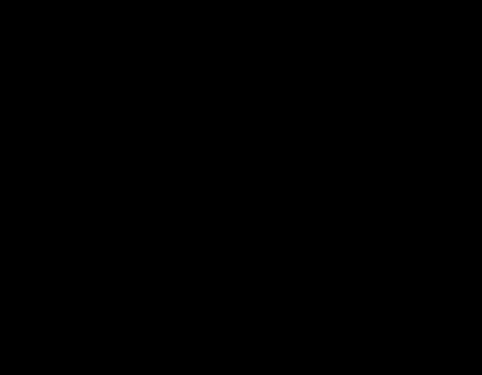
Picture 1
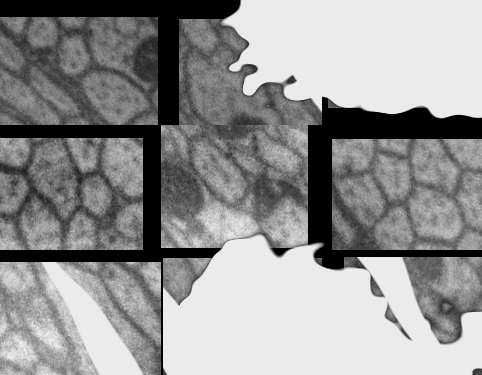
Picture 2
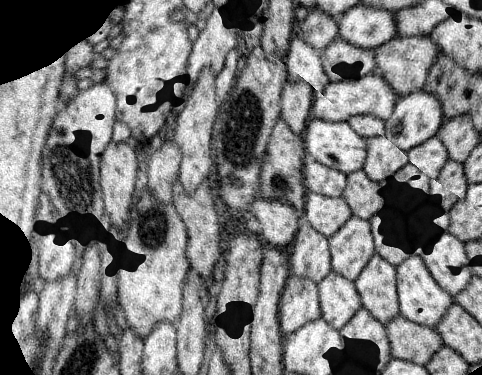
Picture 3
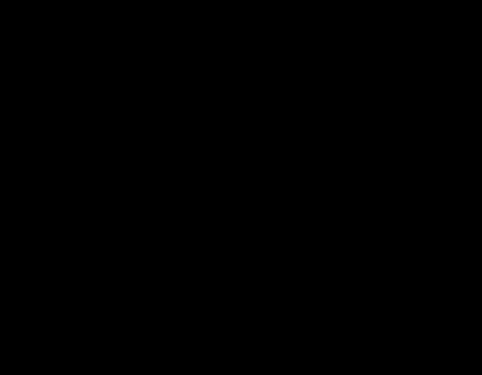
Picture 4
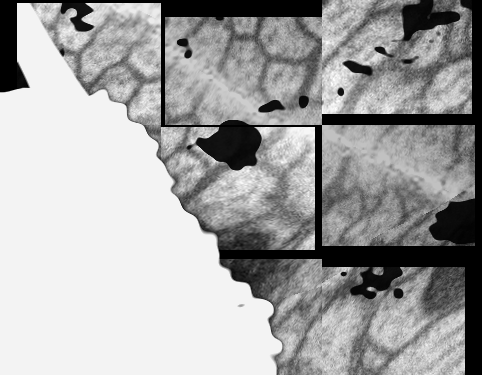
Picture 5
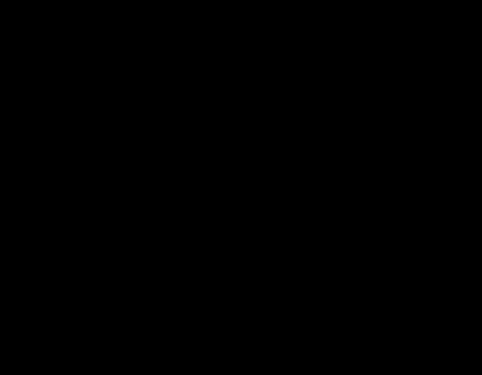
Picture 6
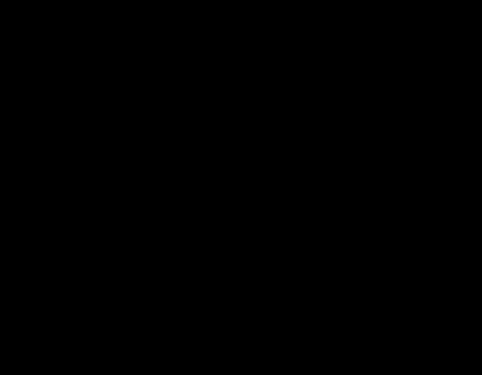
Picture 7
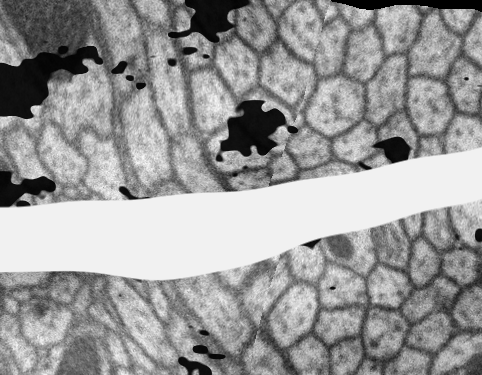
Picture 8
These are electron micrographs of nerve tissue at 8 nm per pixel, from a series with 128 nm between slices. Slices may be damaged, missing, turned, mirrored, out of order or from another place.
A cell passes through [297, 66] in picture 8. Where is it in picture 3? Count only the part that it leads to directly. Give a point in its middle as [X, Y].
[376, 287]

